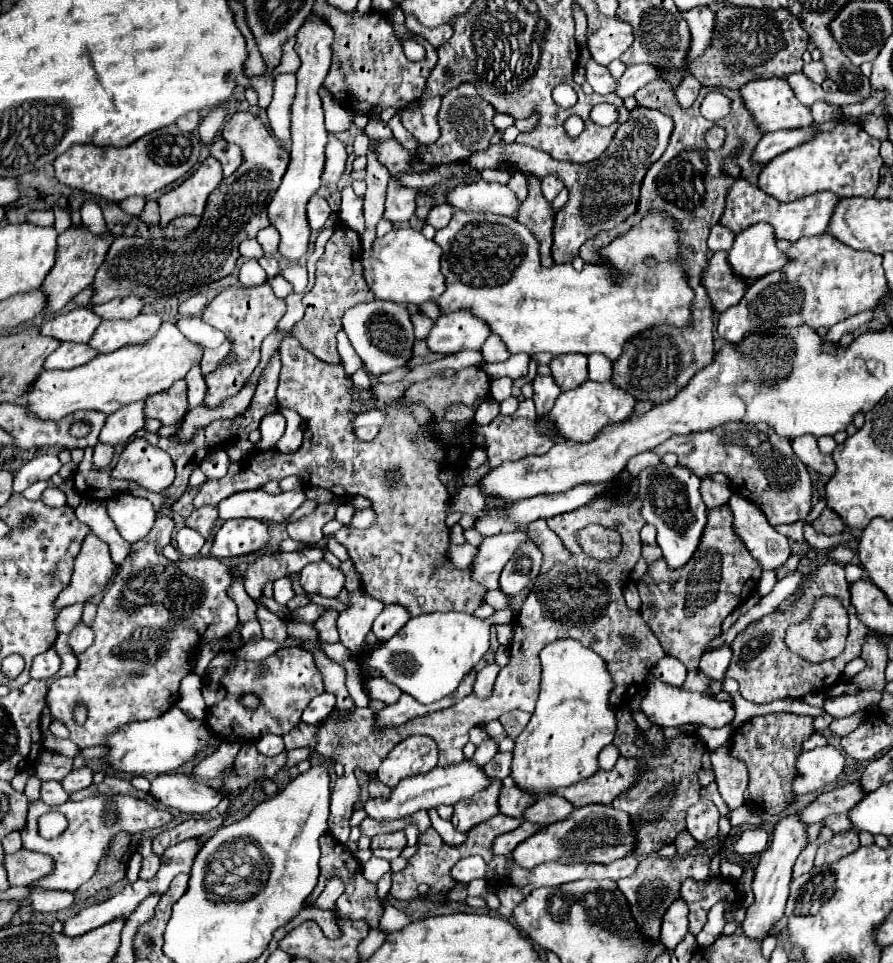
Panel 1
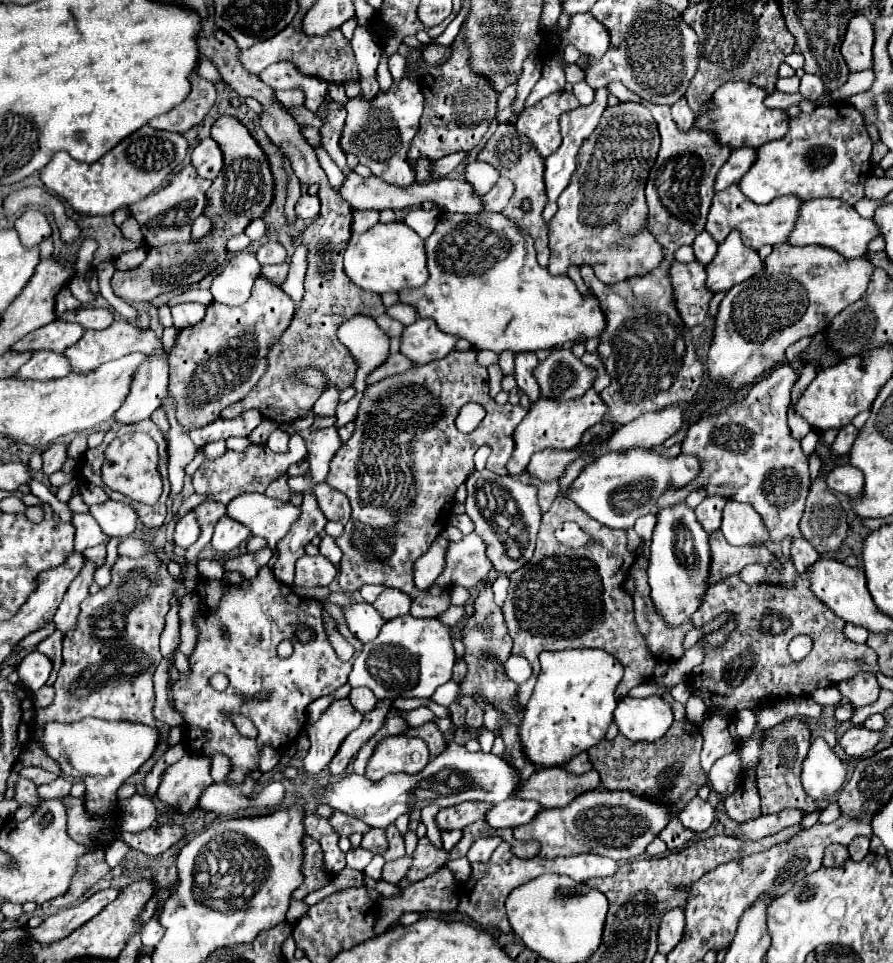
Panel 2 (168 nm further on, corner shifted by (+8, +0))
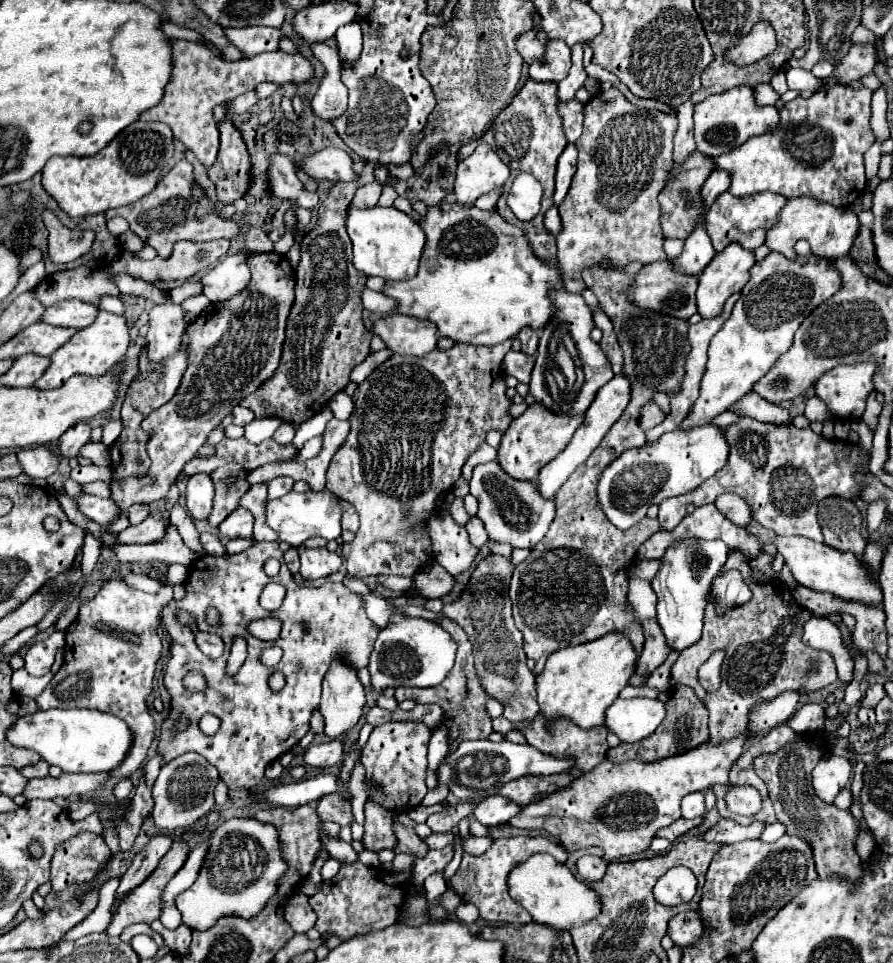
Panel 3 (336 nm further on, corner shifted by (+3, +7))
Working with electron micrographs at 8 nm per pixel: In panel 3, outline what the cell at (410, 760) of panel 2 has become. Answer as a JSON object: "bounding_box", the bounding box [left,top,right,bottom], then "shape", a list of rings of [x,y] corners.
{"bounding_box":[362,722,430,812],"shape":[[[386,722],[372,730],[364,750],[362,766],[366,770],[366,780],[372,782],[380,792],[370,792],[370,800],[380,804],[390,812],[408,812],[416,808],[426,796],[426,752],[430,742],[430,728],[420,722]]]}

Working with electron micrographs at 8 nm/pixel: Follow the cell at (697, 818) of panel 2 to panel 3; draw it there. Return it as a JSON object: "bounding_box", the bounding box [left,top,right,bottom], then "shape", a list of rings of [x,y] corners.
{"bounding_box":[682,792,706,818],"shape":[[[692,792],[684,796],[682,800],[682,818],[704,818],[706,808],[704,808],[704,792]]]}

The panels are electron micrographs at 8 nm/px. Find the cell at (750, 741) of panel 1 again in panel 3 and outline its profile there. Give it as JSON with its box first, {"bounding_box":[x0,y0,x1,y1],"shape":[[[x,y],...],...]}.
{"bounding_box":[754,736,864,888],"shape":[[[800,736],[796,742],[780,748],[774,754],[758,756],[754,760],[754,772],[766,782],[778,822],[786,826],[786,834],[798,836],[810,844],[818,878],[840,874],[852,884],[852,888],[856,888],[864,876],[862,858],[856,852],[858,824],[850,810],[838,810],[814,794],[812,770],[822,760],[822,756],[822,750]]]}

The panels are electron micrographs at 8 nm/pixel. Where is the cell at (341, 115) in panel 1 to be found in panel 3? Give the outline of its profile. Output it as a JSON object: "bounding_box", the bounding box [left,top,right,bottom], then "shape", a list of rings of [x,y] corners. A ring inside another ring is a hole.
{"bounding_box":[140,40,314,168],"shape":[[[170,40],[172,44],[172,76],[164,88],[164,96],[160,104],[148,108],[140,114],[142,122],[164,122],[172,128],[174,140],[180,140],[188,150],[196,154],[196,158],[208,168],[218,156],[218,124],[212,116],[214,104],[210,102],[226,102],[234,100],[238,94],[250,92],[260,82],[274,84],[302,84],[306,82],[314,70],[310,62],[300,54],[288,54],[284,50],[262,52],[252,58],[228,62],[222,54],[214,52],[206,44],[188,42],[188,40]],[[188,102],[194,102],[188,106]]]}

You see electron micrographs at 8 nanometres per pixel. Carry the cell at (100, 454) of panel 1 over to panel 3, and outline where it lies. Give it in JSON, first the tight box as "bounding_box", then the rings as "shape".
{"bounding_box":[102,422,122,446],"shape":[[[108,422],[108,424],[104,426],[102,444],[104,444],[104,446],[112,446],[112,444],[118,440],[120,432],[122,432],[122,422]]]}

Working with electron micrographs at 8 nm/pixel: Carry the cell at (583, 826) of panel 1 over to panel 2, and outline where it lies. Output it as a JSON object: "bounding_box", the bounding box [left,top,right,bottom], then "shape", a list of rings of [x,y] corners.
{"bounding_box":[515,791,669,861],"shape":[[[587,791],[587,795],[579,795],[579,799],[573,799],[565,809],[543,809],[535,823],[515,829],[515,839],[539,841],[541,849],[537,857],[541,859],[595,853],[615,861],[629,861],[645,853],[645,847],[659,835],[669,819],[669,807],[647,803],[647,799],[627,795],[627,791]]]}

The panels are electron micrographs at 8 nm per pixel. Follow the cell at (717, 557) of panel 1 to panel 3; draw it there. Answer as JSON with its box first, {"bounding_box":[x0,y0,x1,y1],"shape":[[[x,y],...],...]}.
{"bounding_box":[636,620,670,676],"shape":[[[644,620],[644,638],[646,642],[644,642],[642,654],[638,658],[638,668],[636,668],[638,676],[652,674],[670,654],[664,634],[660,632],[660,626],[656,624],[656,620]]]}

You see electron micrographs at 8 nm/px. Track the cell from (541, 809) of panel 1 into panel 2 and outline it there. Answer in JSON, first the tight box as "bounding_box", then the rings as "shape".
{"bounding_box":[487,799,543,829],"shape":[[[505,799],[503,803],[497,803],[489,813],[487,813],[487,823],[495,829],[499,827],[519,827],[535,819],[535,815],[543,807],[537,801],[523,801],[523,799]]]}

